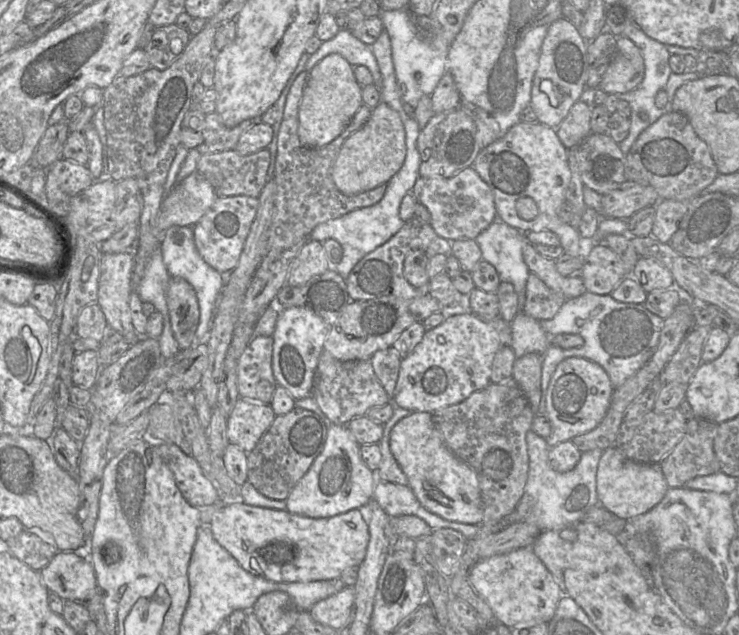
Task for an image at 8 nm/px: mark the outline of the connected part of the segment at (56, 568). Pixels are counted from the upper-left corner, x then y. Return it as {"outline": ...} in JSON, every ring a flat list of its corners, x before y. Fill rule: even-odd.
{"outline":[[59,551,40,574,48,591,64,601,86,603,98,592,93,565,84,551]]}

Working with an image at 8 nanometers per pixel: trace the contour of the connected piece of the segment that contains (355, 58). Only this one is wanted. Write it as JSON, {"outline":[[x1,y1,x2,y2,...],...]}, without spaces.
{"outline":[[340,29,332,39,323,41,319,49,309,56,304,71,310,72,320,60,333,53,340,54,352,66,367,67,372,75,373,84,380,89,382,76,371,45,358,40,349,29]]}

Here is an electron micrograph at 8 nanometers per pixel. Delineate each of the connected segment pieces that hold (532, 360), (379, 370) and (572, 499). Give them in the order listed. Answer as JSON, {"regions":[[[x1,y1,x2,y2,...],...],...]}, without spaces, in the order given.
{"regions":[[[528,353,516,358,512,378,525,393,535,414,538,414,541,402,542,356]],[[393,347,376,351,371,357,374,372,393,402,402,357]],[[532,430,526,435,529,455,529,472,524,497,532,503,529,514,522,522,536,525,541,531,563,530,584,519,587,512,598,505,597,469,604,450,583,452,578,464,568,472,552,469,548,454,550,447,546,439]]]}

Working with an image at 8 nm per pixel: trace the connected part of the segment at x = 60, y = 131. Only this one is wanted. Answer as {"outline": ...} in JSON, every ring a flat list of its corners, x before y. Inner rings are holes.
{"outline":[[66,120,48,126,34,154,38,166,47,169,54,162,63,159,63,148,69,132]]}

